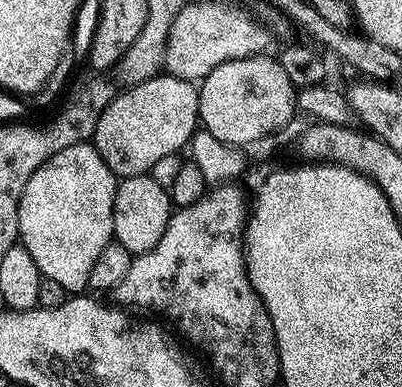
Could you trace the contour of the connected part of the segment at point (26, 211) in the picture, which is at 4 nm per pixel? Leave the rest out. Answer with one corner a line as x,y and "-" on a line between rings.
87,142
68,146
68,150
60,150
60,154
52,154
48,162
44,162
28,178
28,186
24,186
24,194
18,207
18,234
21,247
32,254
32,262
42,272
45,279
60,282
67,293
78,294
88,285
88,274
92,274
92,266
100,255
100,250
114,240
114,192
118,188
118,180
114,171
106,165
104,158

